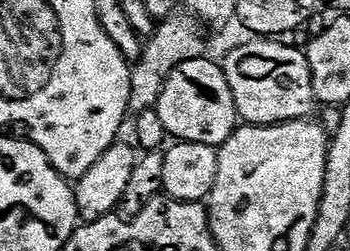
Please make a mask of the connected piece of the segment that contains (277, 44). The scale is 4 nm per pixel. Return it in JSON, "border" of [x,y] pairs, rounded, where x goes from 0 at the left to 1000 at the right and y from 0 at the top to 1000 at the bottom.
{"border":[[[806,155],[714,159],[726,163],[674,183],[640,239],[683,470],[706,498],[797,498],[883,470],[903,406],[871,207],[840,179],[814,179]]]}

